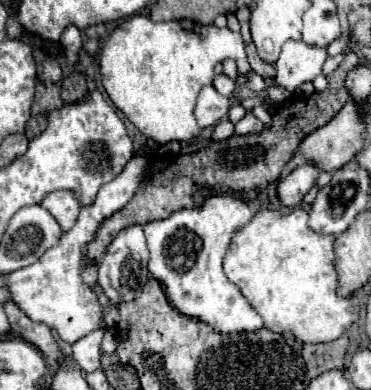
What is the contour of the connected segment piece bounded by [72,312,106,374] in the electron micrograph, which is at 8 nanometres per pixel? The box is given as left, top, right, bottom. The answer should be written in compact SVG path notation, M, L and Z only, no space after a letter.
M102 312L102 328L82 336L82 340L76 340L72 344L72 358L88 374L94 370L100 370L100 342L104 338L104 332L106 332L106 324L104 324L104 312Z

